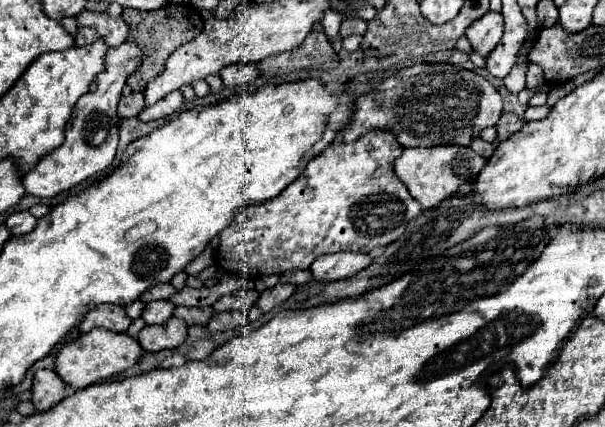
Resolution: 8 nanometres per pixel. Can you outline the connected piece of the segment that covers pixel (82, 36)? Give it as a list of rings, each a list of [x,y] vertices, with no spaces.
[[[85,27],[85,29],[79,29],[79,33],[77,33],[77,37],[75,37],[75,45],[83,47],[83,45],[89,45],[89,43],[95,43],[99,37],[101,37],[101,35],[99,35],[95,29]]]

